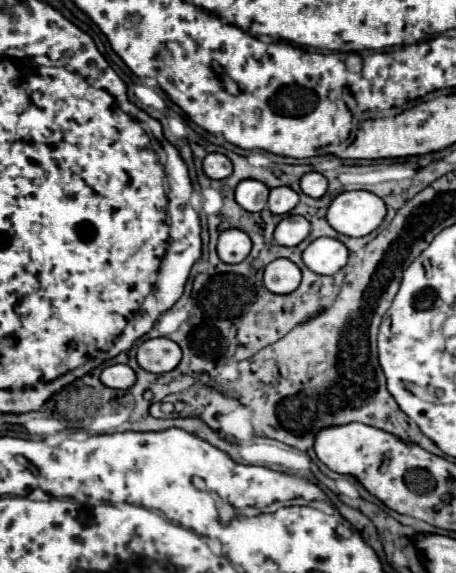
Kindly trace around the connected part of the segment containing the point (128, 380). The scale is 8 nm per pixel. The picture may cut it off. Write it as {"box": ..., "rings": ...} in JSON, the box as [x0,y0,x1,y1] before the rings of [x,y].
{"box":[99,365,135,389],"rings":[[[109,365],[101,371],[99,379],[111,389],[129,389],[135,383],[135,373],[129,365]]]}

